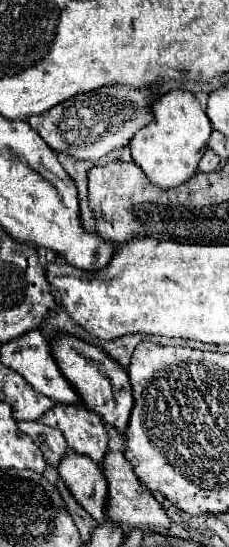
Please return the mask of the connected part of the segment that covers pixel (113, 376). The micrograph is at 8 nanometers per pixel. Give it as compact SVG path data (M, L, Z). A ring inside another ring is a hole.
M57 336L57 340L51 340L53 356L65 374L65 378L75 386L77 392L81 392L81 400L85 400L85 406L93 412L97 412L105 424L115 426L121 434L127 428L127 420L133 408L133 396L131 396L131 384L127 370L123 370L119 364L115 364L103 350L71 336Z

